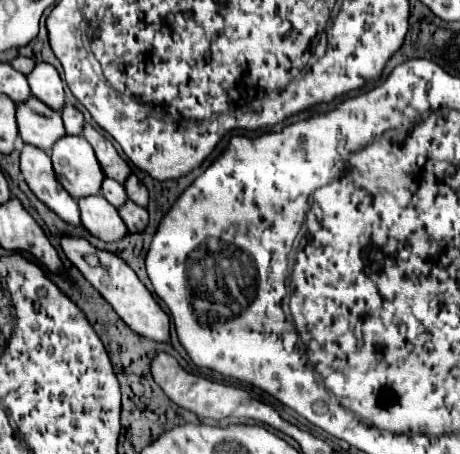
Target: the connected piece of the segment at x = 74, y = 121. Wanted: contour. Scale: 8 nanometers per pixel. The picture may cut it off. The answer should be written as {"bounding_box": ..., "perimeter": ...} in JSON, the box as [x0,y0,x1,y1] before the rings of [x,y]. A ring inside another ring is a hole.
{"bounding_box":[62,104,84,136],"perimeter":[[[66,104],[66,106],[64,106],[64,110],[62,110],[62,118],[64,118],[66,134],[70,134],[70,136],[82,136],[84,116],[80,114],[80,110],[76,110],[74,106]]]}

